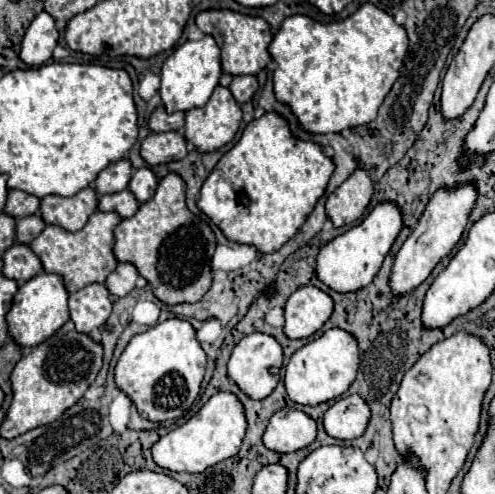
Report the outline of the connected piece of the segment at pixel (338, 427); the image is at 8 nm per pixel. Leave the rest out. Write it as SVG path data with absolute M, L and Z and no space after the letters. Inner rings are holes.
M359 396L339 398L323 416L325 432L337 440L359 438L369 422L369 406Z

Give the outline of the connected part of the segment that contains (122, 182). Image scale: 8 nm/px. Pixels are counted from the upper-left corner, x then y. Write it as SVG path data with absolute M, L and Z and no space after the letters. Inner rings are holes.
M119 160L117 164L109 164L109 168L101 170L97 180L93 182L93 188L97 194L115 194L127 188L131 178L131 162Z

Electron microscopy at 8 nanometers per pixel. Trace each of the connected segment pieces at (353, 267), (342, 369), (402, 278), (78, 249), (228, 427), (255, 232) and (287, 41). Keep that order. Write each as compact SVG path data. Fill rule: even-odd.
M381 202L373 208L373 212L355 228L347 230L345 234L333 238L325 246L321 246L317 260L315 260L315 274L317 278L329 286L331 290L345 294L357 292L365 288L377 274L383 264L383 258L391 250L399 230L401 230L401 212L393 202Z
M331 328L291 356L285 368L287 396L297 404L309 406L317 406L321 402L339 398L353 384L357 368L359 368L357 342L353 340L353 336L349 336L349 332L341 332L341 328Z
M461 186L461 188L445 190L445 192L435 192L435 196L429 200L417 228L403 242L401 250L395 256L391 276L389 276L389 288L395 296L405 296L405 294L413 292L421 282L425 282L425 278L431 274L431 270L437 266L437 262L453 250L453 246L459 242L459 238L465 230L467 216L475 204L475 198L477 198L477 192L473 186Z
M95 212L87 224L79 232L65 232L57 226L47 226L31 244L29 248L37 254L43 264L45 272L53 272L63 276L65 290L69 294L89 286L89 284L103 284L105 278L115 270L117 260L113 258L113 228L121 222L115 212Z
M217 392L191 420L187 420L183 426L175 428L173 432L161 436L159 442L153 444L151 454L155 464L161 466L163 470L199 474L205 468L235 456L245 436L245 428L247 428L247 420L241 402L229 392Z
M267 112L249 122L239 142L217 162L199 192L197 206L227 240L255 246L261 254L277 252L303 226L323 196L333 168L319 144L293 138L283 118Z
M363 4L355 14L333 24L319 24L307 16L289 16L269 44L269 54L277 64L273 72L275 98L291 108L299 126L309 134L341 132L345 128L367 124L375 120L381 102L399 76L407 44L405 28L395 24L393 16L387 12L373 8L373 4Z

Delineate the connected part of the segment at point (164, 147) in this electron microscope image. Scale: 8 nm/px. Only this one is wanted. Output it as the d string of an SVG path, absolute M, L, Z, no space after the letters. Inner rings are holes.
M179 132L149 134L141 144L141 158L147 166L167 164L169 160L181 160L187 156L187 142Z

